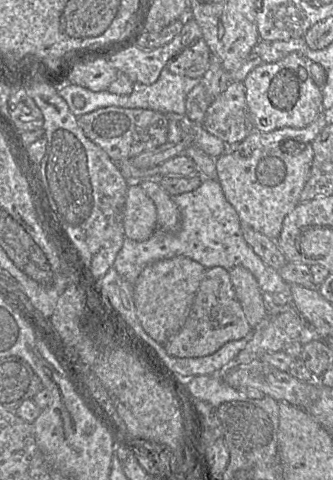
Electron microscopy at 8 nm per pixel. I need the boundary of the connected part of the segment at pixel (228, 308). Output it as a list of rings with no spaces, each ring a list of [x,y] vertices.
[[[217,266],[206,269],[188,318],[182,328],[164,344],[164,348],[174,357],[204,357],[215,353],[227,342],[245,338],[252,331],[235,295],[229,271]]]

